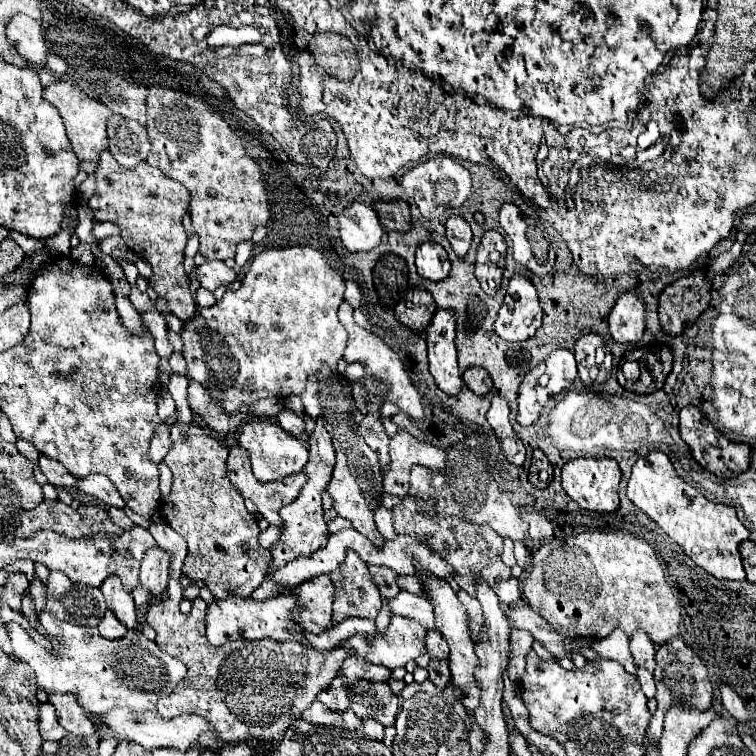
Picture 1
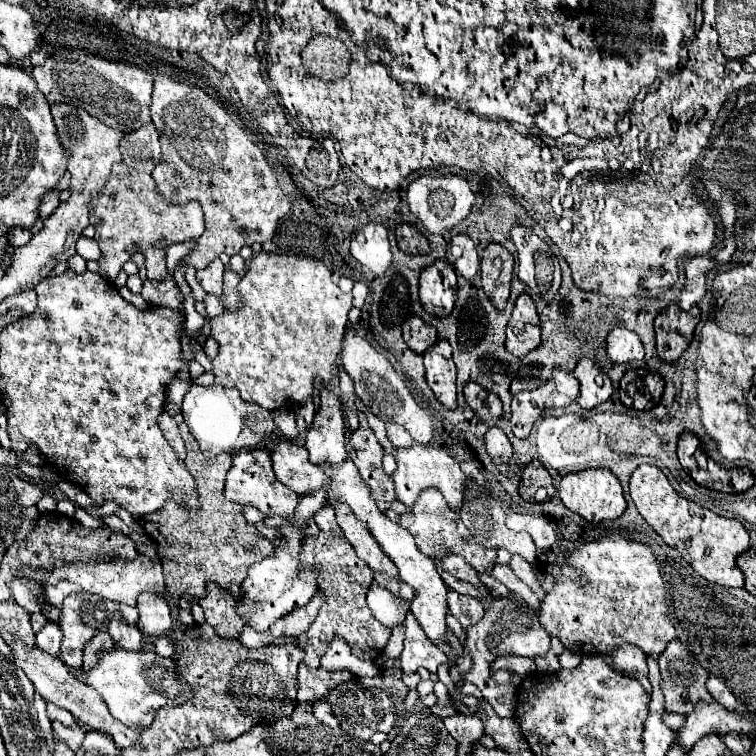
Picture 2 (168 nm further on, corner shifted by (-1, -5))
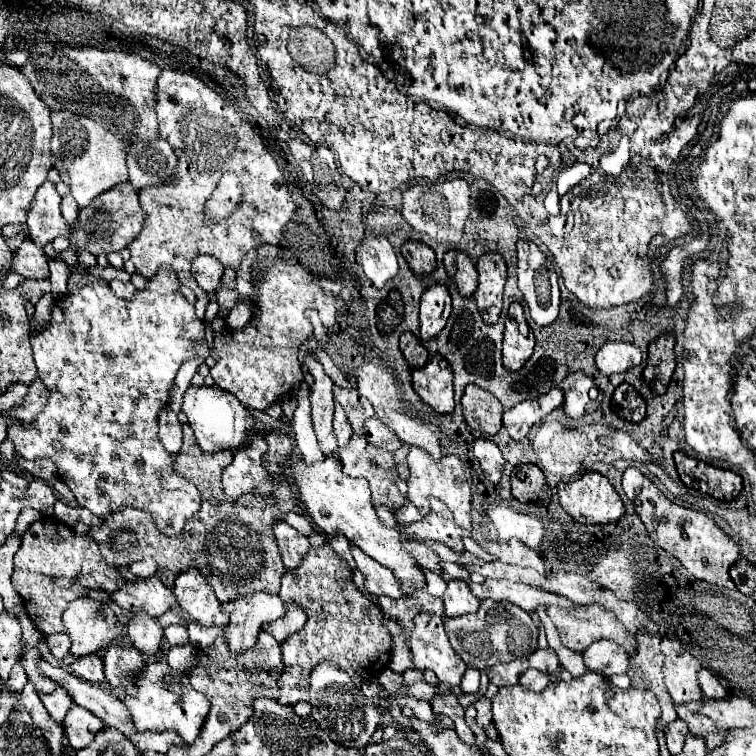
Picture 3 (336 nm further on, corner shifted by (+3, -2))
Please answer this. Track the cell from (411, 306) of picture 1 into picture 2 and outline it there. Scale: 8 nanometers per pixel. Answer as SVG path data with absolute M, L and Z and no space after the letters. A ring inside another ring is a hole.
M410 317L404 325L402 325L402 335L404 335L404 341L406 345L418 353L418 355L424 355L436 341L438 341L438 335L434 331L434 327L428 327L422 319L418 317Z

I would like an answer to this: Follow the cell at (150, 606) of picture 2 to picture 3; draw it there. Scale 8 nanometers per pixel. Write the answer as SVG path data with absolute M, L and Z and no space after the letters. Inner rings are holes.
M136 612L128 622L128 636L142 654L156 654L164 636L164 628L160 626L158 618L150 618L146 612Z

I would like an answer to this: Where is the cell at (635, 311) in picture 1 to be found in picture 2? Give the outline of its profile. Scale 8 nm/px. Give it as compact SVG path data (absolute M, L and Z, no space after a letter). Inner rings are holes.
M622 327L612 329L606 343L606 353L614 363L630 363L630 361L642 361L644 359L644 347L638 335L632 331L626 331Z

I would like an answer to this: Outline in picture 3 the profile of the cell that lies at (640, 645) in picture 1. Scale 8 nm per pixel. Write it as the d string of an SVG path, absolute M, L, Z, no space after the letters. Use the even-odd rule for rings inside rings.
M598 640L588 650L582 652L586 668L602 674L602 676L614 676L614 674L626 674L630 668L630 654L610 642L610 640Z

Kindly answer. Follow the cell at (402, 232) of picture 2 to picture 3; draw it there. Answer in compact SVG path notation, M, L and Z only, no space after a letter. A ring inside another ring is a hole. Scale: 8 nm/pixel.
M408 240L404 246L402 246L402 256L404 260L410 264L410 268L424 276L424 274L430 274L434 270L434 264L436 264L436 256L434 256L434 250L430 246L426 246L424 242L416 242L416 240Z

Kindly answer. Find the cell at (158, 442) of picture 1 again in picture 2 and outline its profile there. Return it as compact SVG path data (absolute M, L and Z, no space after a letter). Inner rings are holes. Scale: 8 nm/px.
M162 413L162 415L158 417L158 423L160 423L160 429L162 429L164 437L168 439L168 443L170 443L170 445L174 447L174 451L178 453L178 457L184 459L184 457L186 457L186 449L184 449L184 441L182 441L182 435L180 435L180 429L178 429L174 417L168 415L168 413Z

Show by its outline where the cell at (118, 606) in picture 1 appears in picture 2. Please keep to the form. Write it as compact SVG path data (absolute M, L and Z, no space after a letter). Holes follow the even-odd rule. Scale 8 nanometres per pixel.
M114 615L114 619L108 625L108 633L116 647L126 649L126 651L140 651L142 649L142 633L136 627L130 627L124 623L120 615Z

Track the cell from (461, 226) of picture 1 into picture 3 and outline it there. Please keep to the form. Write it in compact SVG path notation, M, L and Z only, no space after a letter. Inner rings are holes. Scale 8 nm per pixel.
M458 252L458 260L456 260L456 270L454 270L454 280L458 284L458 290L462 296L472 296L476 286L478 286L478 274L476 274L476 266L470 260L470 256L466 256L466 252Z

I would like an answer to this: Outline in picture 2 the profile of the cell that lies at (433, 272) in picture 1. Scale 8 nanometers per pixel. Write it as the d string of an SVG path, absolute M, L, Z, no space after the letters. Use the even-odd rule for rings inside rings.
M446 261L432 263L420 275L420 303L436 317L446 317L456 303L456 273Z

